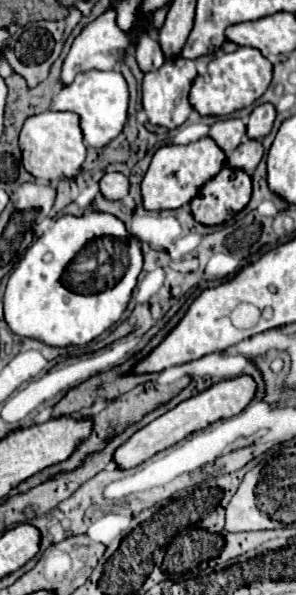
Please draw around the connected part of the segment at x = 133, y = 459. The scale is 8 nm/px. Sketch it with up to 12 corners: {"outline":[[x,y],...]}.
{"outline":[[248,374],[180,402],[116,448],[134,468],[160,450],[240,414],[256,396]]}

